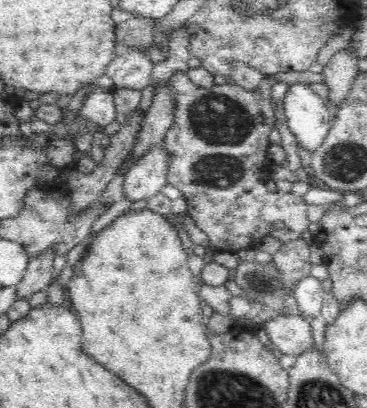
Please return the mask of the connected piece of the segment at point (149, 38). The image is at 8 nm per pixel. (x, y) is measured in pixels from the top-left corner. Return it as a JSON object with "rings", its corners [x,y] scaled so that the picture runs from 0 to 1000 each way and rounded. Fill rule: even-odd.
{"rings":[[[354,42],[313,71],[316,100],[368,123],[411,118],[420,83],[420,51],[390,42]]]}

